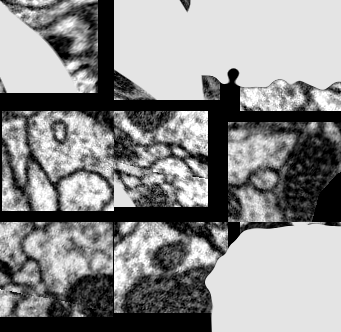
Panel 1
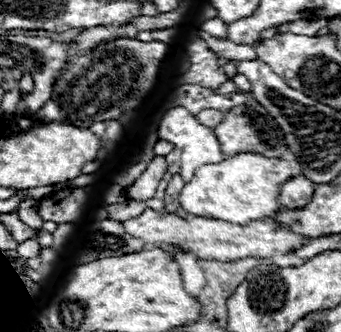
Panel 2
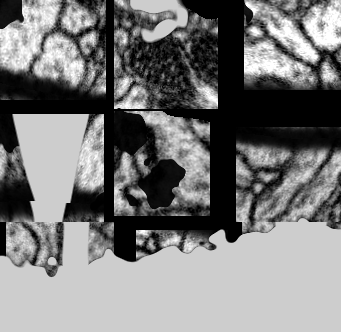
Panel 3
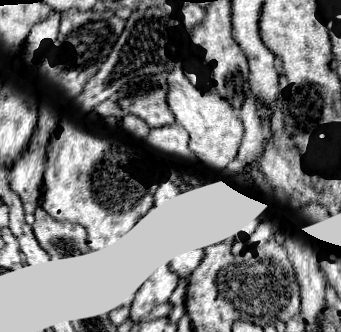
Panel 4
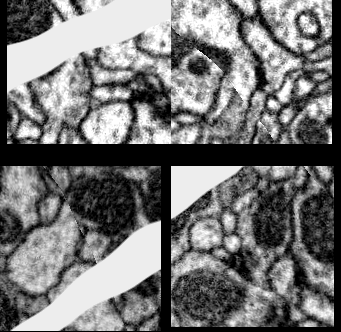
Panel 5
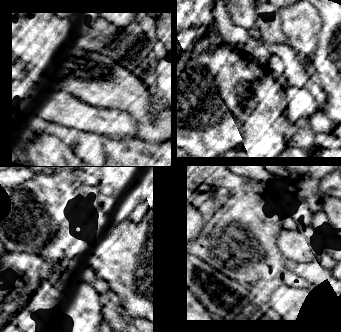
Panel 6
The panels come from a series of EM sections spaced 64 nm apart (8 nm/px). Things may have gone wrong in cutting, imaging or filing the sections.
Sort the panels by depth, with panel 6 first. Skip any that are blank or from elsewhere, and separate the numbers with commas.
6, 1, 5, 3, 4, 2

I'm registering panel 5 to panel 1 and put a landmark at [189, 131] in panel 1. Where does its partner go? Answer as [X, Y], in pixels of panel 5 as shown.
[182, 13]

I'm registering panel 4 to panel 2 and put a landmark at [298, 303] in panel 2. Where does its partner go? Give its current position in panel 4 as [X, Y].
[318, 68]

